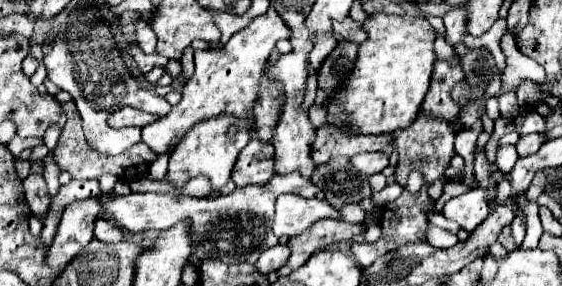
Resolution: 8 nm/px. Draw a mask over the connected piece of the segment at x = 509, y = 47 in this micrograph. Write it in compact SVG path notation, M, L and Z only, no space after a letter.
M506 33L500 39L500 47L502 53L506 57L506 69L502 75L502 89L500 93L508 93L508 91L516 91L520 87L522 81L536 81L536 83L544 83L544 69L534 63L530 57L522 55L516 47L516 39L512 33Z

